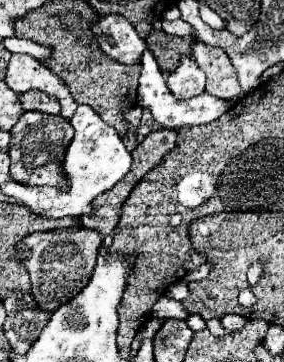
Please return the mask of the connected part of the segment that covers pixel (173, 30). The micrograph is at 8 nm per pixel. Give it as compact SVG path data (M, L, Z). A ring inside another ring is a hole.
M161 20L161 24L163 24L163 30L167 32L167 34L173 34L173 36L193 36L193 28L185 22L185 20L173 20L173 22L169 22L169 20Z

